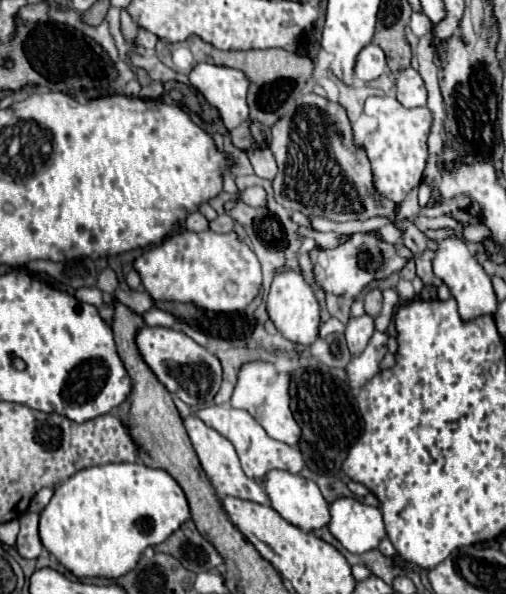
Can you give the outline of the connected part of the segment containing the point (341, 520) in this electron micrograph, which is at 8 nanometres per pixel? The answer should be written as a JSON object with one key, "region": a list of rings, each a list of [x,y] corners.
{"region":[[[339,496],[329,504],[329,532],[353,554],[363,554],[379,546],[387,536],[379,508],[355,498]]]}

